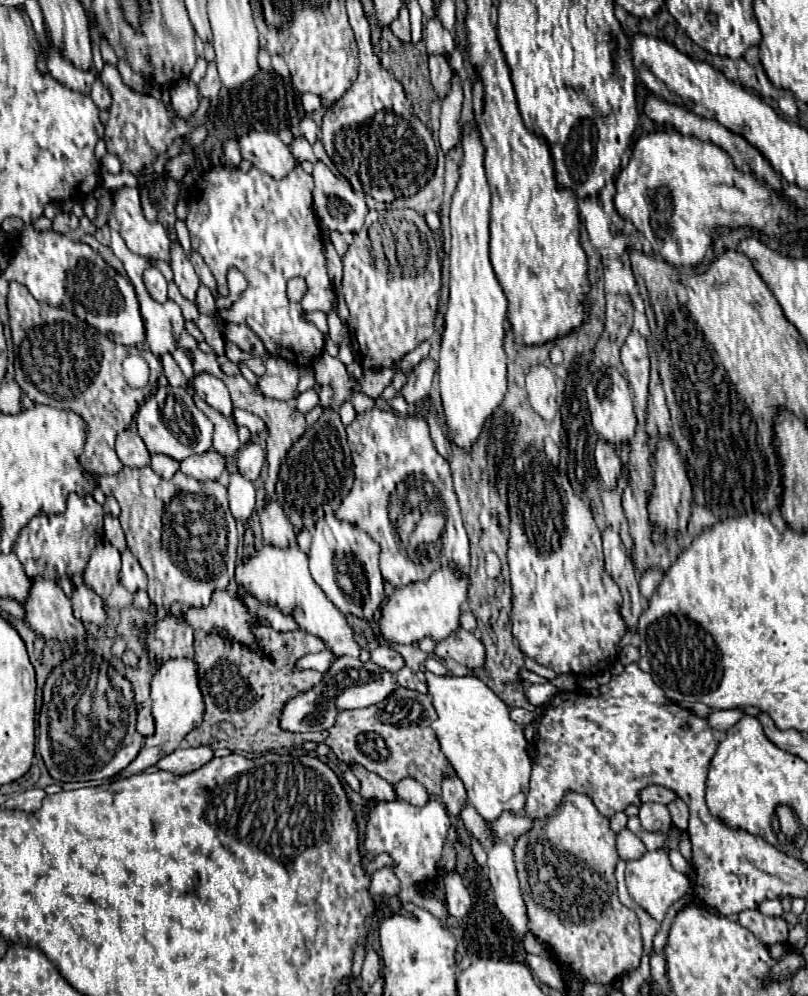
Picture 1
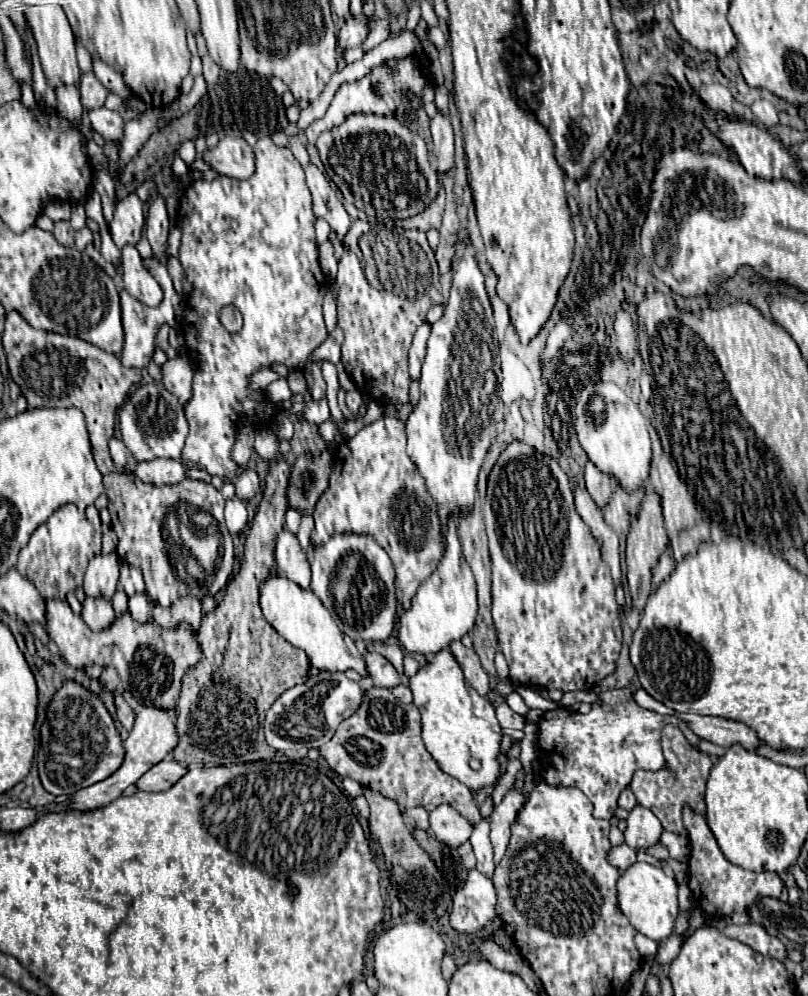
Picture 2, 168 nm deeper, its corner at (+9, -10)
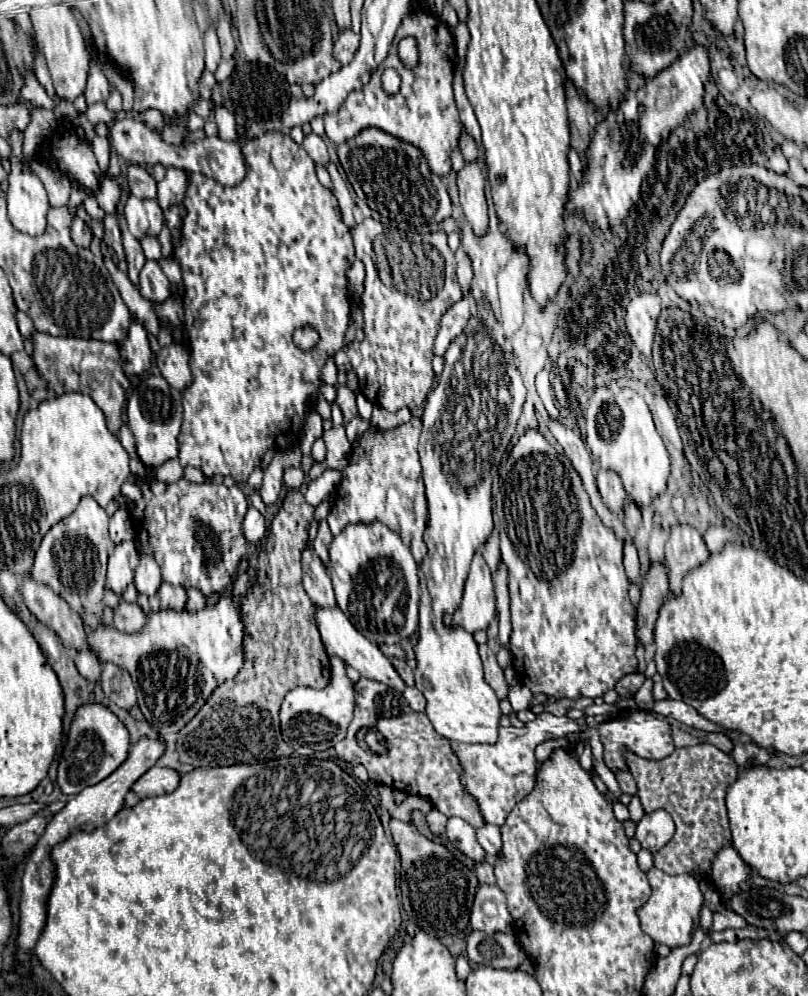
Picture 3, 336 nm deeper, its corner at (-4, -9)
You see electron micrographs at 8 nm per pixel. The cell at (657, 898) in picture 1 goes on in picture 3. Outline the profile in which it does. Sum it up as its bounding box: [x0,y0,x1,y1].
[639,867,703,947]

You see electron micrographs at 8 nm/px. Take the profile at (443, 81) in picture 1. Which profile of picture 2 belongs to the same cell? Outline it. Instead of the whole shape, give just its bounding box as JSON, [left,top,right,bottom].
[430,112,454,174]

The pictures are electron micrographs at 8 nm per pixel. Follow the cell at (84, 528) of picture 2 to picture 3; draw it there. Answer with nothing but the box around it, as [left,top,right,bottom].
[31,497,113,627]

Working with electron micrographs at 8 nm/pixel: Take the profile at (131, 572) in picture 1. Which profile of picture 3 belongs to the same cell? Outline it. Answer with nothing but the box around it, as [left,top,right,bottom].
[133,555,161,597]

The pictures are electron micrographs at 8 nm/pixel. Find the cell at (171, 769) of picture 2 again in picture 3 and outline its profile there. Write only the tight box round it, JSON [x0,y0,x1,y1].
[131,767,181,797]

